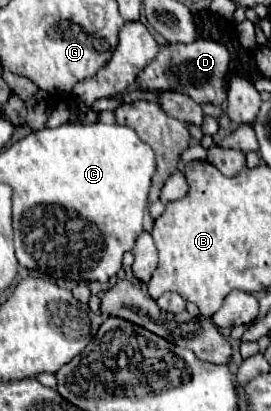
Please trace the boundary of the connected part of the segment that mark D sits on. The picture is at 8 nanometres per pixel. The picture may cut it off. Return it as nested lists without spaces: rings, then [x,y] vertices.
[[[194,40],[190,44],[168,44],[162,46],[156,60],[140,72],[140,86],[144,90],[176,90],[188,94],[194,102],[220,106],[226,96],[226,86],[222,86],[222,76],[228,72],[228,50],[212,40]]]

